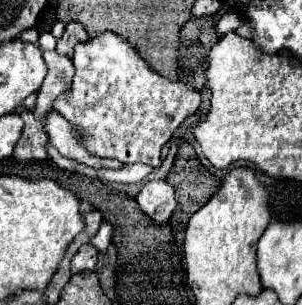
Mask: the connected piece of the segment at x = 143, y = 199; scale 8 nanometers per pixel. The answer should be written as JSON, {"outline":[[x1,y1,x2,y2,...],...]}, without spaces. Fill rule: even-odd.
{"outline":[[163,179,145,183,135,199,139,203,139,209,157,225,165,225,177,207,175,189]]}

